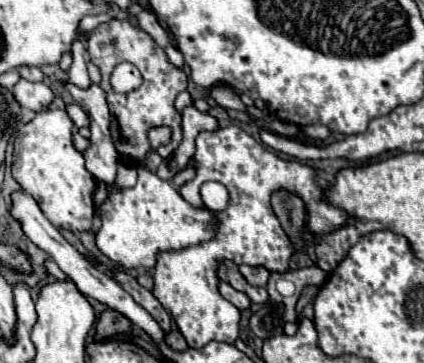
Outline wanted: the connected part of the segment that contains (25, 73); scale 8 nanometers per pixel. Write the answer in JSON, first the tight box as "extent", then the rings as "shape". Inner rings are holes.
{"extent":[17,65,43,81],"shape":[[[21,65],[21,67],[17,67],[17,71],[19,71],[19,75],[21,75],[23,79],[27,79],[27,81],[43,81],[43,73],[41,73],[39,67]]]}

